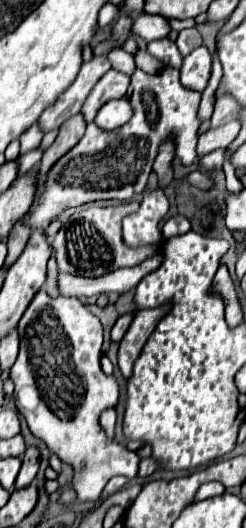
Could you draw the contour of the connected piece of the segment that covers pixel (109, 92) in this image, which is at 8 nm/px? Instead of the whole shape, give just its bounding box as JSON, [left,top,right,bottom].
[82,69,130,123]

